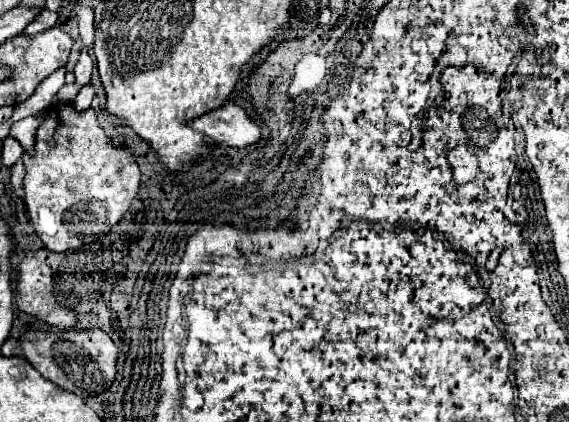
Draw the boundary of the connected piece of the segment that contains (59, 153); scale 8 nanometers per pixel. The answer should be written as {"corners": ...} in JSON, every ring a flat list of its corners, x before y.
{"corners":[[64,104,50,110,36,134,36,154,34,156,24,154,22,162,26,168,24,176,26,210,38,238,52,252,80,250,82,246,94,242,98,236,108,232,126,214,140,186,140,168,132,156,132,150,114,148,110,144,92,108,86,112,76,112,72,106]]}

